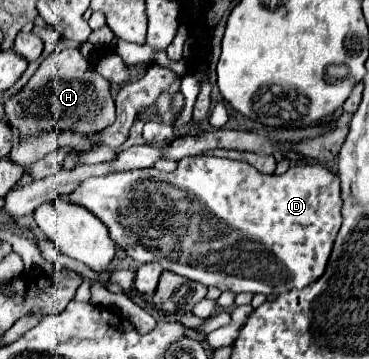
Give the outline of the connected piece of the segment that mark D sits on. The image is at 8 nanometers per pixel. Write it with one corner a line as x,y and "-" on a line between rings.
190,156
182,158
170,174
146,168
88,178
68,198
94,212
108,226
110,238
136,262
158,262
168,272
234,294
252,292
270,296
304,288
318,280
342,224
340,178
324,164
290,166
282,176
268,176
254,170
248,162

